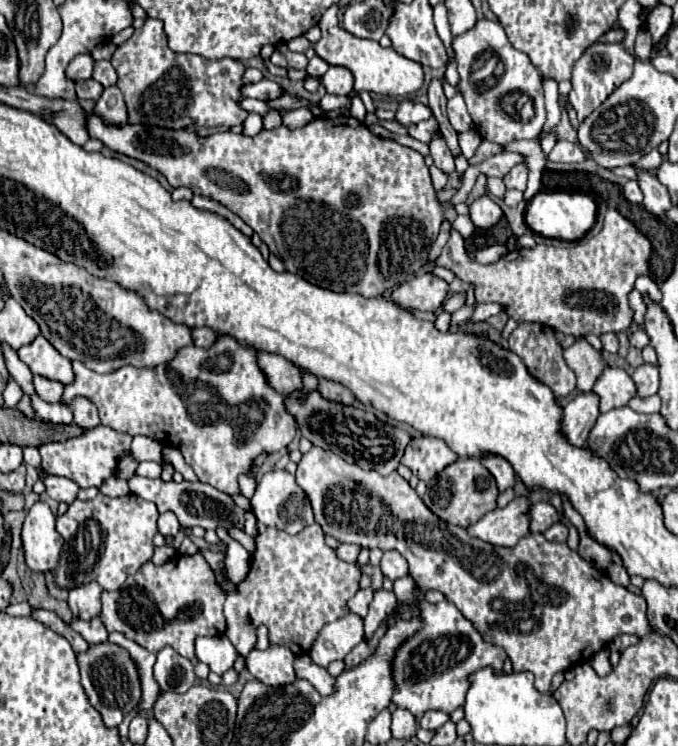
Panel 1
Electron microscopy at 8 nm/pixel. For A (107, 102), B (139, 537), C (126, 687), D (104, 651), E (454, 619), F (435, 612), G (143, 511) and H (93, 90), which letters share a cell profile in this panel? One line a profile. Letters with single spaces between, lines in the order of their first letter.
A
B G
C D
E F
H

